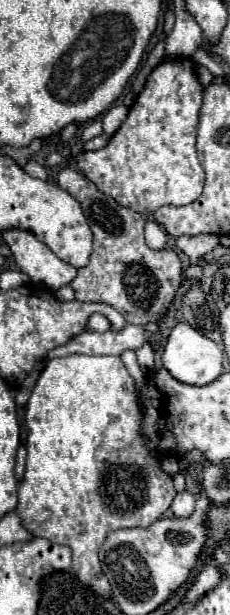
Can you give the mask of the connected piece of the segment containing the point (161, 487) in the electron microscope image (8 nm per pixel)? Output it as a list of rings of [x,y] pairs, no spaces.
[[[70,354],[64,358],[52,358],[46,368],[42,370],[30,398],[26,404],[26,426],[28,426],[28,440],[26,440],[26,450],[28,450],[28,458],[26,458],[26,472],[24,472],[24,482],[18,484],[18,508],[16,512],[20,514],[24,526],[38,538],[46,538],[54,544],[66,544],[72,548],[72,570],[78,576],[78,580],[86,586],[90,586],[92,590],[96,590],[102,596],[110,596],[110,584],[106,580],[106,576],[102,574],[100,568],[100,560],[98,560],[98,548],[102,546],[102,542],[106,540],[110,530],[120,530],[120,528],[136,528],[136,526],[150,526],[152,522],[156,522],[172,504],[176,490],[172,484],[172,478],[166,476],[160,468],[160,462],[154,460],[146,446],[144,446],[144,438],[140,434],[140,408],[136,402],[136,394],[134,394],[134,378],[128,374],[126,366],[122,364],[120,356],[84,356],[84,354]]]

